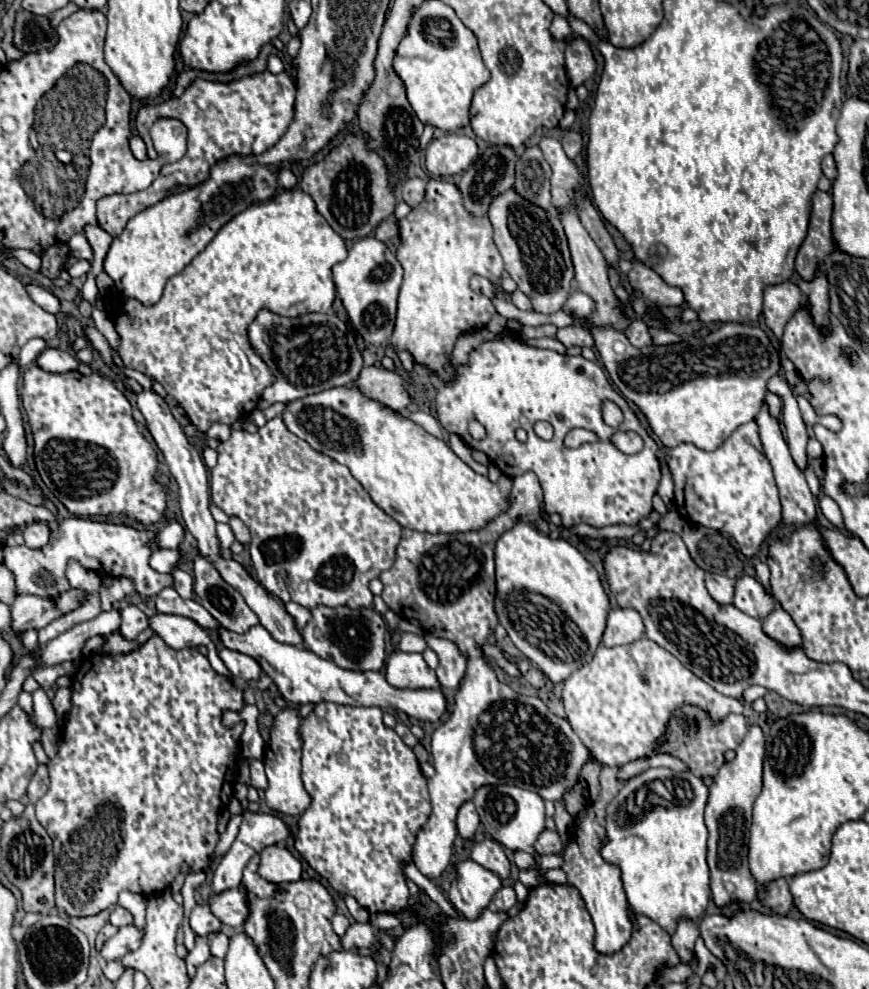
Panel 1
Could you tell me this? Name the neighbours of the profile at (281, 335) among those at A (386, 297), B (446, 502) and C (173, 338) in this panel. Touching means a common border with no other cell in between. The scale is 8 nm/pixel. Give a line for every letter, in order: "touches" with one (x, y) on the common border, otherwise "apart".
A: touches (352, 328)
B: touches (319, 392)
C: touches (258, 355)

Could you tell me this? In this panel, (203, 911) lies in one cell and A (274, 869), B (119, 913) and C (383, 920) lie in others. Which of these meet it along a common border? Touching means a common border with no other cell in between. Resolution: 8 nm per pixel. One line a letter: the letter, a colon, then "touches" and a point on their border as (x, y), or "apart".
A: apart
B: apart
C: apart

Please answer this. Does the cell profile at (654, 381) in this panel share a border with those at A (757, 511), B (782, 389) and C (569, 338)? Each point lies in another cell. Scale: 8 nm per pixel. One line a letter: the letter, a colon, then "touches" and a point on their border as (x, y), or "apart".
A: touches (716, 447)
B: touches (768, 381)
C: touches (593, 338)

